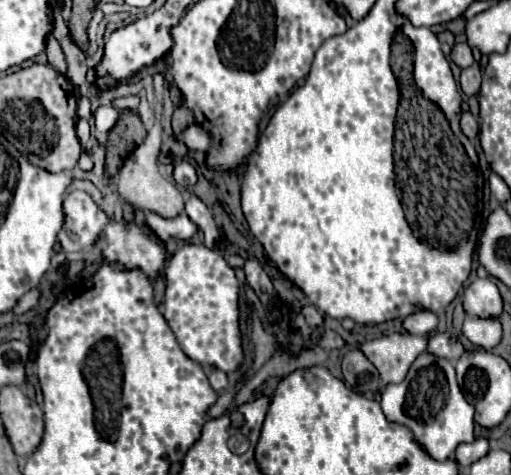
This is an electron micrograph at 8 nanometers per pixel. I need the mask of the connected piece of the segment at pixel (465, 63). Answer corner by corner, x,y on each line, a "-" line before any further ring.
456,43
452,47
452,53
450,53
450,59
458,65
458,67
470,67
474,63
474,57
472,57
472,49
468,43

